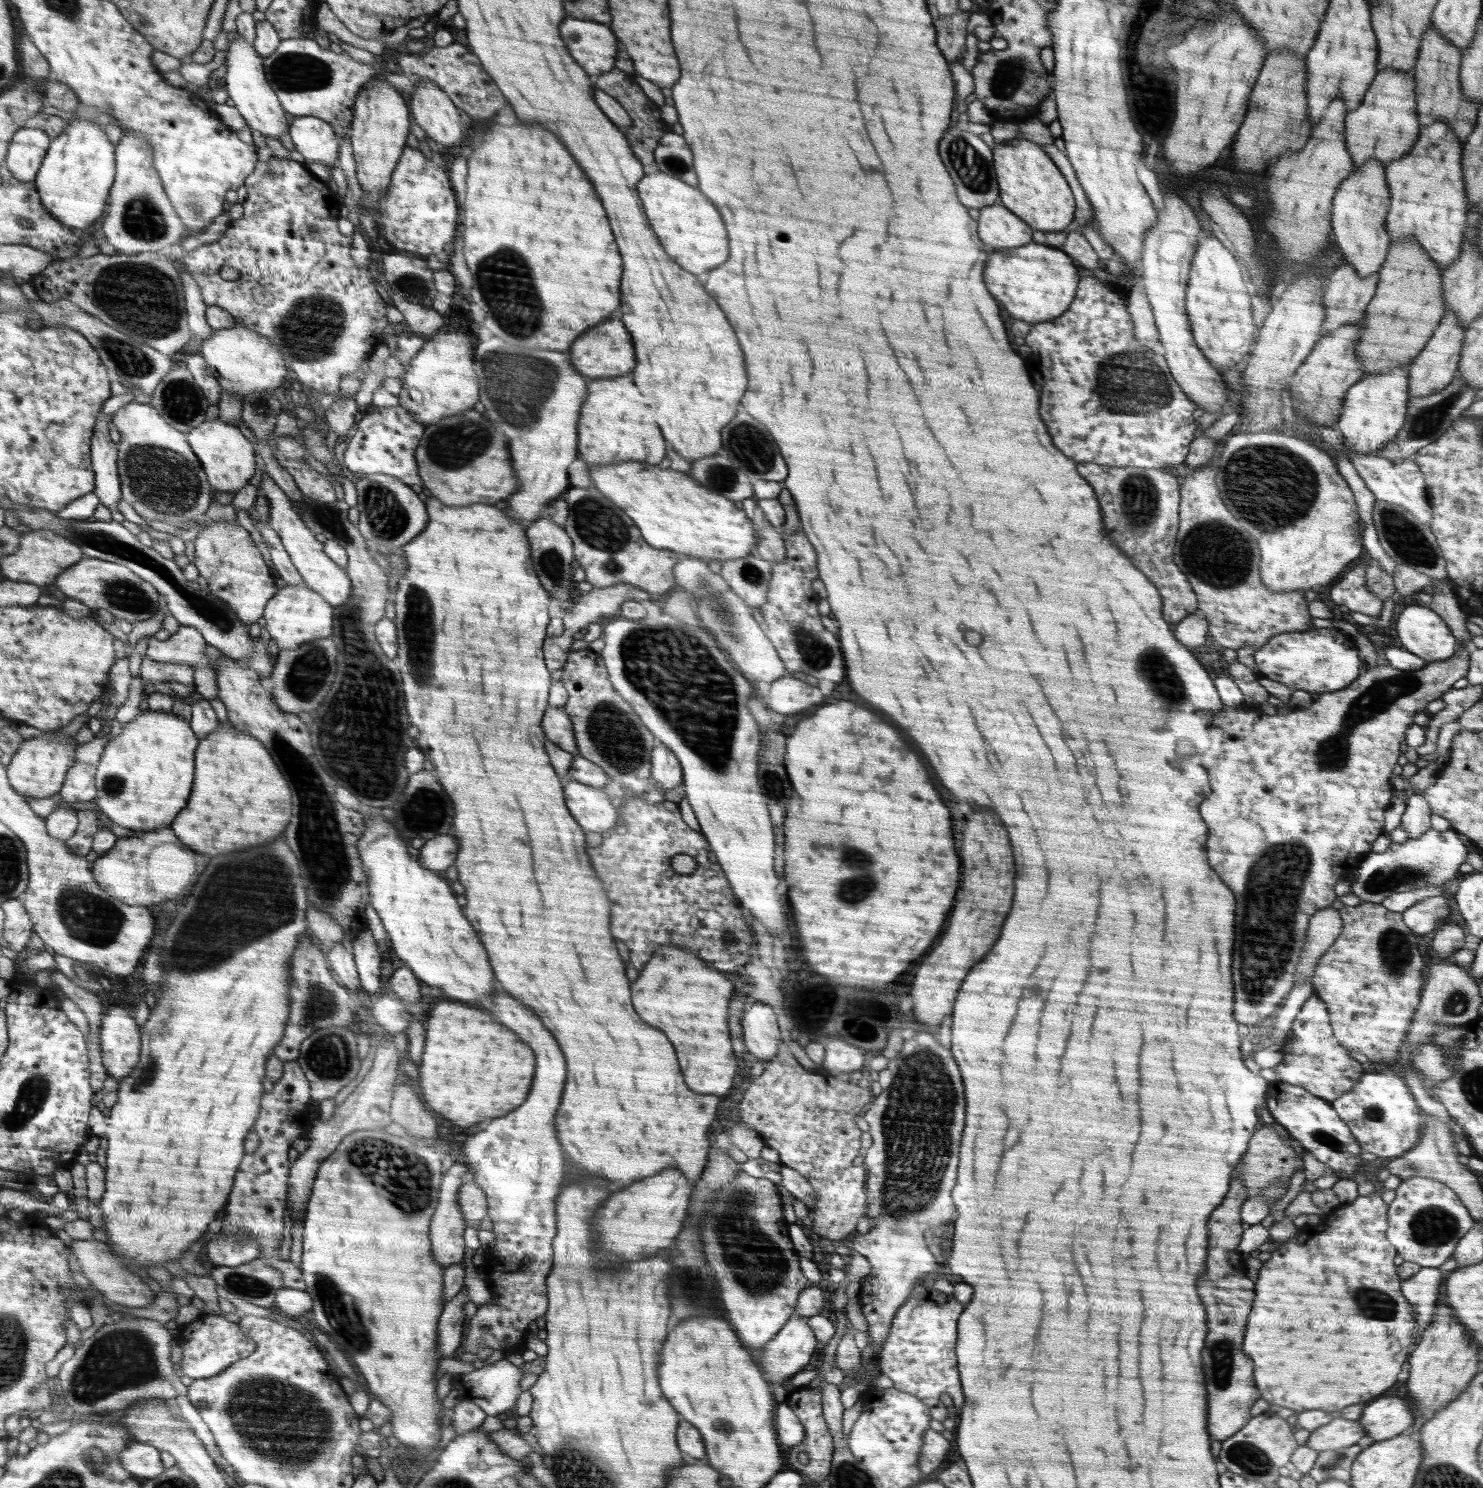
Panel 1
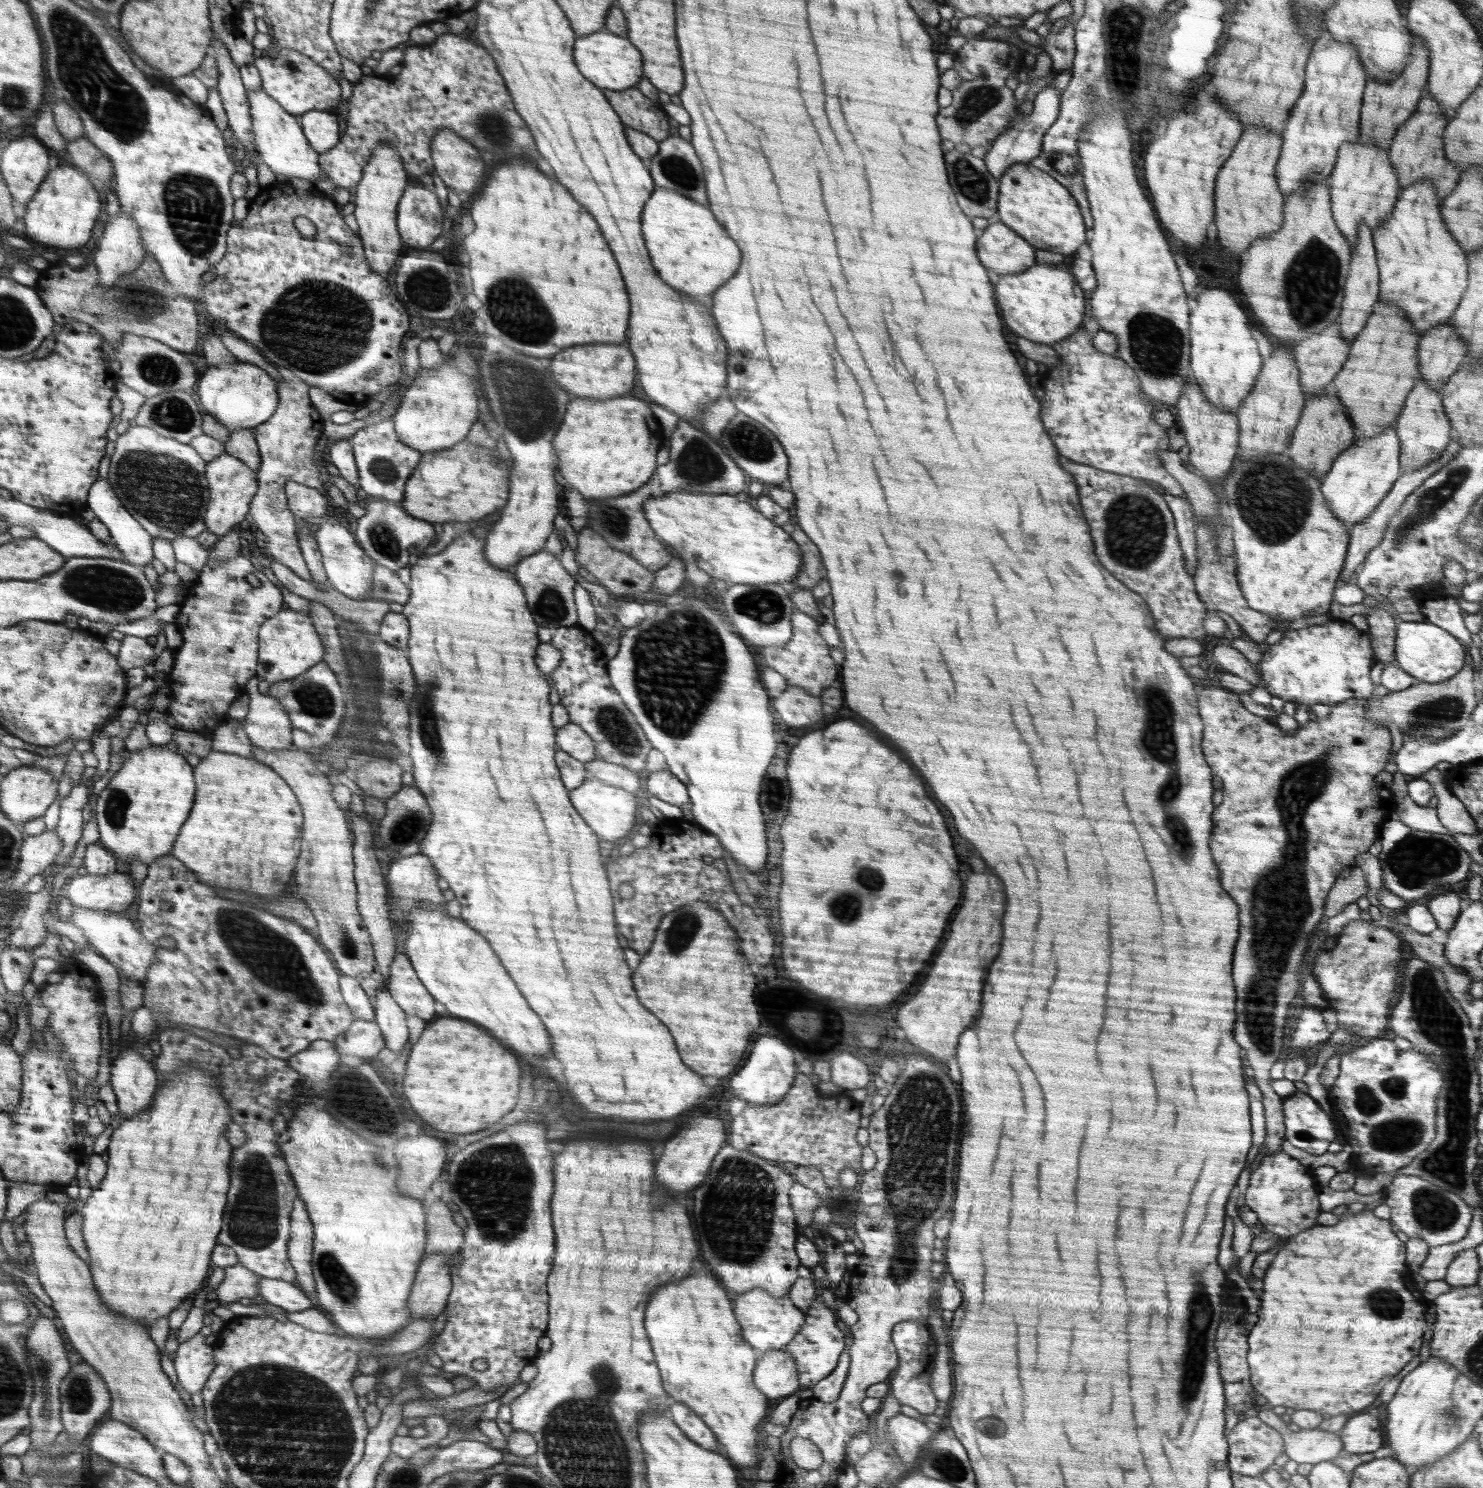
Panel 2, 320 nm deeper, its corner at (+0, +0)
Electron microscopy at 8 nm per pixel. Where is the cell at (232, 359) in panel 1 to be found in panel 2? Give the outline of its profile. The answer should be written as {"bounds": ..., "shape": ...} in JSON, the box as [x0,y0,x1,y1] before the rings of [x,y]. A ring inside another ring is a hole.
{"bounds":[198,361,280,432],"shape":[[[238,361],[234,365],[208,366],[198,381],[198,400],[202,412],[213,416],[231,432],[262,425],[275,414],[280,398],[276,382],[263,368]]]}

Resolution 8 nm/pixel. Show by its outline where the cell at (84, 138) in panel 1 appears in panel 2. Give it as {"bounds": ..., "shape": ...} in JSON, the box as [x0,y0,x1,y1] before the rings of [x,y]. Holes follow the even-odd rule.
{"bounds":[20,160,100,248],"shape":[[[66,160],[61,161],[56,169],[52,170],[52,174],[48,175],[48,182],[44,182],[44,186],[40,185],[40,194],[32,197],[32,202],[27,203],[27,211],[20,224],[20,233],[30,242],[40,247],[52,248],[78,248],[84,246],[90,240],[92,228],[96,226],[96,216],[100,214],[100,194],[94,190],[94,186],[88,182],[88,175],[80,174],[74,165],[67,163]]]}

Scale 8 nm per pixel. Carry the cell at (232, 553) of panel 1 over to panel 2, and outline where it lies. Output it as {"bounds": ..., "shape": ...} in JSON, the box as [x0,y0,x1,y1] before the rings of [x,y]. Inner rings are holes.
{"bounds":[167,553,282,735],"shape":[[[242,553],[226,563],[216,563],[208,557],[197,581],[191,585],[190,592],[182,600],[176,623],[182,632],[183,643],[175,650],[174,664],[168,675],[168,685],[172,689],[174,700],[167,710],[167,714],[174,718],[176,728],[180,730],[209,735],[226,718],[222,714],[228,712],[228,706],[234,702],[234,696],[240,696],[246,682],[257,673],[259,630],[265,621],[274,617],[282,608],[282,592],[263,572],[256,575],[260,579],[260,586],[255,588],[246,581],[248,574],[256,575],[256,570]]]}

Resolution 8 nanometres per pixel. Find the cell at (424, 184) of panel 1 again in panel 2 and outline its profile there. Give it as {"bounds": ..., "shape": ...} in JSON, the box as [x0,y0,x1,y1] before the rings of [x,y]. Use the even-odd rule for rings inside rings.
{"bounds":[400,180,442,248],"shape":[[[413,180],[412,186],[408,186],[408,194],[404,195],[404,202],[400,203],[400,238],[404,238],[404,244],[408,246],[418,246],[418,248],[426,248],[430,246],[442,232],[442,208],[438,204],[438,198],[434,192],[426,190],[422,184],[416,184],[416,181]]]}

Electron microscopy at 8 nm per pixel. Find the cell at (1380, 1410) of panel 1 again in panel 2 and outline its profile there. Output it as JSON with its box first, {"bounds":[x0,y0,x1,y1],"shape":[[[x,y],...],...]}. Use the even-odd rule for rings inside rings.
{"bounds":[1337,1414,1384,1454],"shape":[[[1370,1414],[1351,1416],[1337,1432],[1347,1454],[1376,1452],[1384,1446],[1384,1432],[1378,1417]]]}

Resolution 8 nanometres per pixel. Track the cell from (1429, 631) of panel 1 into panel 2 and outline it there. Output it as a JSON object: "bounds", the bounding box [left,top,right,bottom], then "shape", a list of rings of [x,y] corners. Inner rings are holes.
{"bounds":[1394,621,1465,682],"shape":[[[1399,621],[1395,636],[1394,660],[1408,674],[1422,682],[1444,682],[1458,674],[1465,665],[1464,644],[1447,630],[1428,621]]]}

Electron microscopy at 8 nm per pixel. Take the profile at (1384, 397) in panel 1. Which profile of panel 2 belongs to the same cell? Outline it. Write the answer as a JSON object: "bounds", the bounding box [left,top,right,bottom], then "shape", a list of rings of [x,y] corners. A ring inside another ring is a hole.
{"bounds":[1321,426,1401,530],"shape":[[[1387,426],[1380,435],[1370,439],[1357,438],[1344,453],[1332,463],[1332,468],[1321,481],[1321,493],[1329,509],[1338,519],[1347,524],[1346,530],[1371,516],[1372,512],[1385,499],[1396,479],[1401,476],[1399,467],[1400,439],[1396,426]]]}

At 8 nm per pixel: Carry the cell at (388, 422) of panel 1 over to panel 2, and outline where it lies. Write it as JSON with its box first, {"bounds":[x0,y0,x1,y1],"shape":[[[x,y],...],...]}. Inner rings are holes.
{"bounds":[350,416,422,503],"shape":[[[392,416],[376,424],[366,425],[366,428],[358,430],[350,440],[362,490],[370,496],[399,503],[403,499],[407,480],[418,466],[422,454],[398,441]]]}

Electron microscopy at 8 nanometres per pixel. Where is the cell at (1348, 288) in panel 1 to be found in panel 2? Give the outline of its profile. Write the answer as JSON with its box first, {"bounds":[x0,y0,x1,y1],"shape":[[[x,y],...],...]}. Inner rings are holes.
{"bounds":[1293,320,1348,394],"shape":[[[1339,320],[1320,335],[1300,341],[1293,347],[1300,386],[1305,394],[1321,394],[1334,381],[1348,358],[1348,344],[1340,335]]]}

